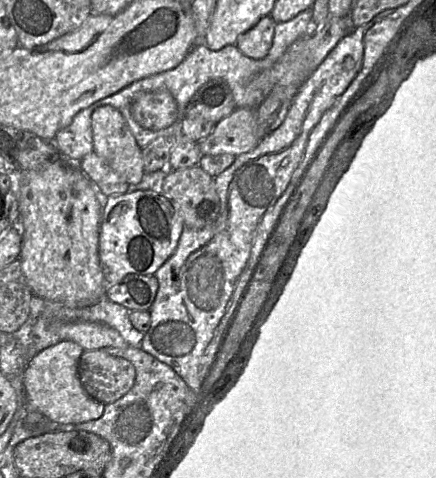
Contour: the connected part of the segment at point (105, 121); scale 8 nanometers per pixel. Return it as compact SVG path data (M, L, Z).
M111 106L97 108L91 118L93 151L129 184L137 184L143 174L142 149L128 128L121 113Z

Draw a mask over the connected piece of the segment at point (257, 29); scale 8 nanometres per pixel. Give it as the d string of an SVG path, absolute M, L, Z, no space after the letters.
M271 16L261 18L250 30L240 35L236 42L238 50L252 60L262 60L273 44L275 22Z

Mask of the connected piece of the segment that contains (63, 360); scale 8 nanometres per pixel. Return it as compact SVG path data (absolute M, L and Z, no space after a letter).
M62 340L38 352L23 374L27 401L39 412L58 424L77 424L98 419L105 404L93 399L83 388L78 375L79 360L84 349L75 342Z

